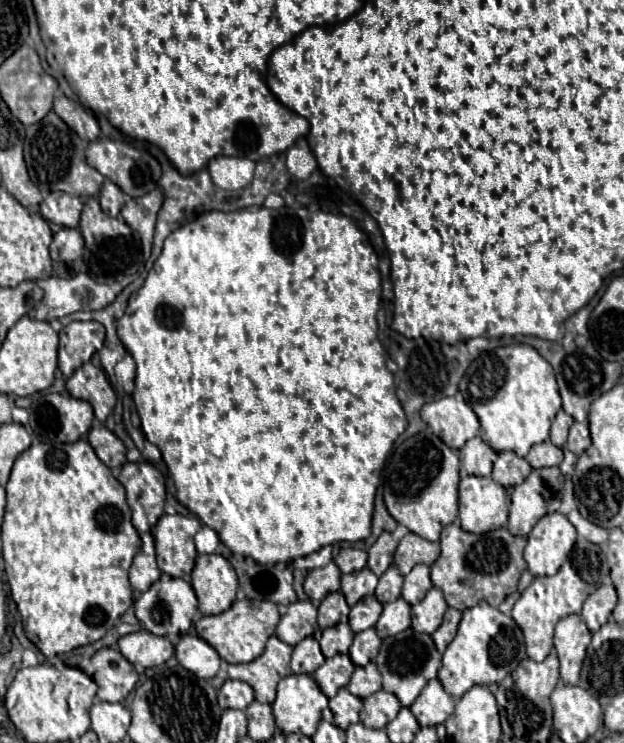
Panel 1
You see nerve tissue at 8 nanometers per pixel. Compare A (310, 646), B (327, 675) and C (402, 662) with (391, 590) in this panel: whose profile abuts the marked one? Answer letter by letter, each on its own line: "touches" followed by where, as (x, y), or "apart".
A: apart
B: apart
C: apart

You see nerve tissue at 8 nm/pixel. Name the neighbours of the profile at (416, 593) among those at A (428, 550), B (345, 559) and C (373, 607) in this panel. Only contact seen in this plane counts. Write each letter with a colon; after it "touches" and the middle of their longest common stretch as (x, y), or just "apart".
A: touches (417, 564)
B: apart
C: apart

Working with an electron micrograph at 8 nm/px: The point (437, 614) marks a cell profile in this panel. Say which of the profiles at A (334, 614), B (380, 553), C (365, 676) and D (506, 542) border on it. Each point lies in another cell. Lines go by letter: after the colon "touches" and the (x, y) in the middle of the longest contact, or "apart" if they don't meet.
A: apart
B: apart
C: apart
D: touches (442, 594)

